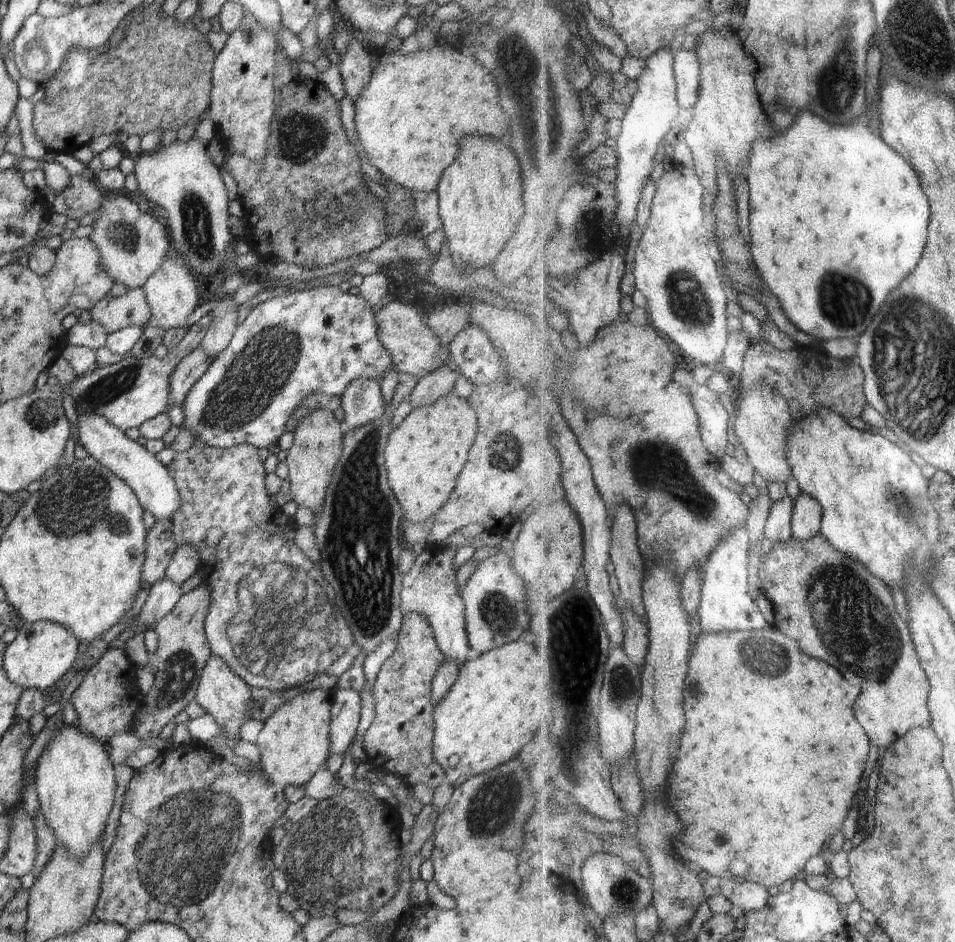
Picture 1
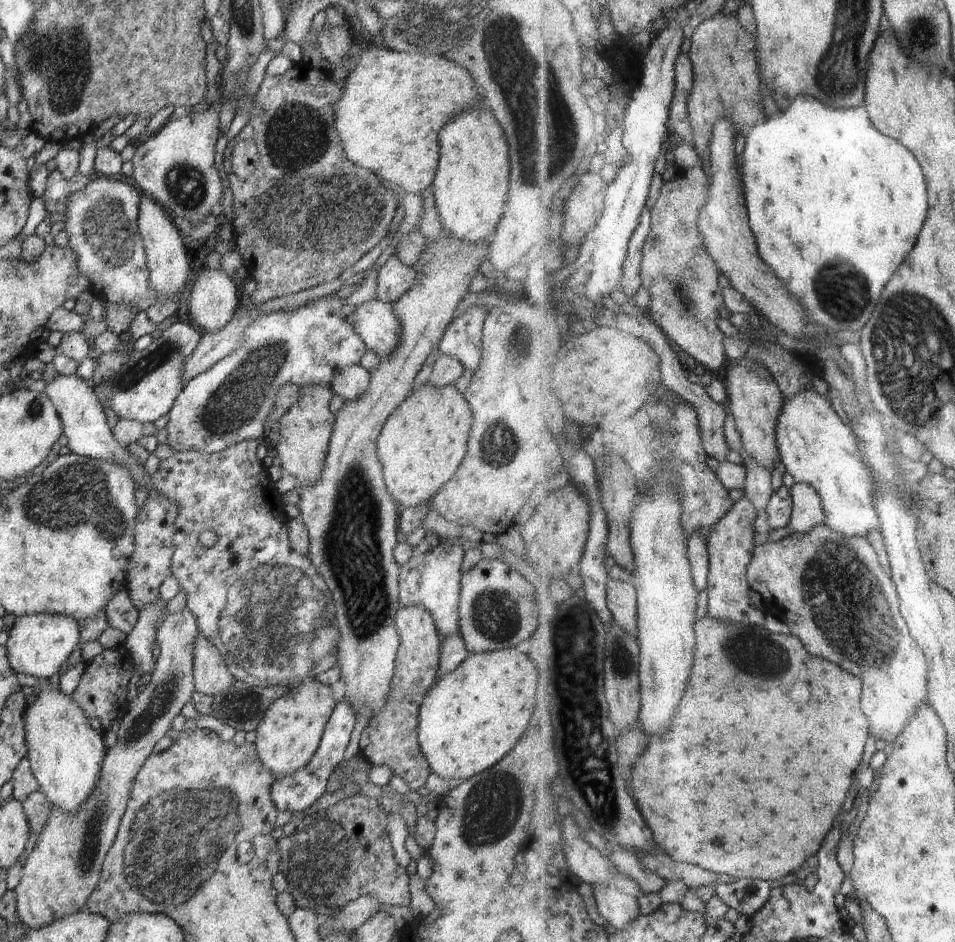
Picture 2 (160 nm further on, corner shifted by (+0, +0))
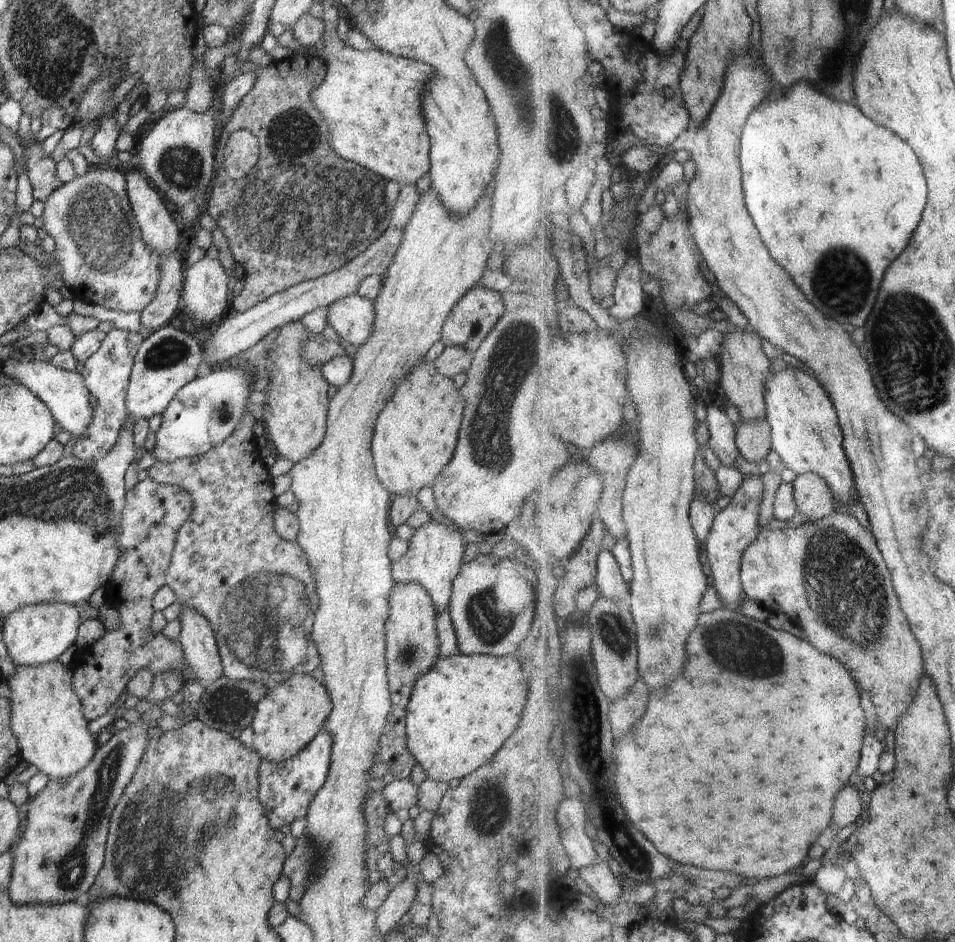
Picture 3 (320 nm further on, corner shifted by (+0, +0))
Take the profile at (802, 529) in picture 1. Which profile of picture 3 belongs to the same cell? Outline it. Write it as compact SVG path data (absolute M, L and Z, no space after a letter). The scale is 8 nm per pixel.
M803 474L802 476L798 476L794 484L799 511L806 514L809 521L816 522L816 520L824 520L824 518L828 518L828 516L831 516L837 511L837 502L836 498L834 498L834 492L832 492L830 484L828 484L822 476L818 476L818 474Z

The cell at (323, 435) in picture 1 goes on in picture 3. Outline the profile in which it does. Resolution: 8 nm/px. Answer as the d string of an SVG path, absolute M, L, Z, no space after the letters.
M290 322L279 330L276 342L268 350L267 376L270 378L270 384L266 389L264 415L261 421L267 430L266 436L274 454L298 463L308 454L316 452L316 448L322 444L326 436L329 385L320 368L310 366L302 358L308 334L301 322Z

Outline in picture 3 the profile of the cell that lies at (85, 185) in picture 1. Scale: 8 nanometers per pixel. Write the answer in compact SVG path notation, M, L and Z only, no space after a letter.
M36 140L23 144L26 152L30 153L27 161L26 172L34 189L34 201L45 203L48 196L62 186L56 175L56 163L43 153L41 143Z

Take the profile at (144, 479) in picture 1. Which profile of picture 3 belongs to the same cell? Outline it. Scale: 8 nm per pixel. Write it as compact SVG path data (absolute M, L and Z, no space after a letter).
M23 357L20 362L13 359L4 361L3 373L6 377L14 378L16 382L26 386L33 394L36 394L50 410L54 421L68 431L70 436L80 440L84 432L88 430L88 424L92 424L92 405L90 405L90 392L84 385L83 375L75 371L66 371L57 368L51 362L28 359Z

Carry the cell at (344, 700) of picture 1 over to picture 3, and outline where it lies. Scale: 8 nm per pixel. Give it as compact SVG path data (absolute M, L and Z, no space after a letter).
M328 732L321 733L300 752L284 762L268 762L262 759L258 768L258 800L264 806L266 818L272 829L280 829L284 824L292 824L295 820L304 818L314 800L316 792L320 792L322 784L328 778L328 768L332 760L332 736Z

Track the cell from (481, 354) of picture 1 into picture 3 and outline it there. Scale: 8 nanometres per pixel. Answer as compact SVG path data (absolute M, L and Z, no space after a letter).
M482 285L474 286L474 288L468 290L446 318L440 338L444 347L460 346L466 352L473 354L505 312L506 307L502 304L500 296L501 293L498 291L485 288Z

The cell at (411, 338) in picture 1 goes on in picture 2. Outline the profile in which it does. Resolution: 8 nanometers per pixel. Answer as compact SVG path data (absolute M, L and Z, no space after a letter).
M373 299L355 306L355 310L347 316L347 321L355 329L368 350L372 350L378 358L384 358L394 354L396 345L399 343L400 323L396 318L391 303L385 303Z

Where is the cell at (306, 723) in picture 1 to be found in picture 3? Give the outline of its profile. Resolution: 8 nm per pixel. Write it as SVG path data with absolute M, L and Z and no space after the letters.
M293 674L282 684L268 691L256 704L256 714L250 728L254 733L252 749L268 762L284 762L306 748L319 733L332 712L332 702L324 684L308 674Z

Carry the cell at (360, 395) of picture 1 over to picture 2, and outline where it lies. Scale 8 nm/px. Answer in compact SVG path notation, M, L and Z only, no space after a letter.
M358 363L344 367L333 376L330 386L346 401L359 399L369 385L369 372Z

